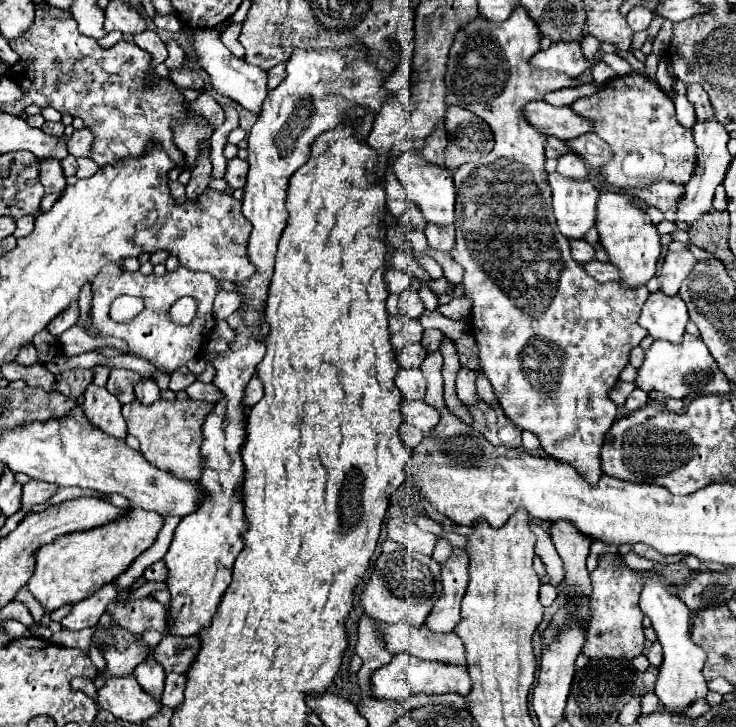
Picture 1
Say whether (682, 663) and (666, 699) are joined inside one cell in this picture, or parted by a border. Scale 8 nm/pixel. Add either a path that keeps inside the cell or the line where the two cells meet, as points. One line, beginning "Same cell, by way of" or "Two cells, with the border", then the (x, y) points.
Same cell, by way of (675, 676)

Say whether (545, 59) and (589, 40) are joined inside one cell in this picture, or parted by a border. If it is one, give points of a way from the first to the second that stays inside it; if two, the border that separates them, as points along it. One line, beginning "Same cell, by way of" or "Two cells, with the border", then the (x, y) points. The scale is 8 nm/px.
Two cells, with the border (580, 43), (583, 55), (591, 64), (591, 67)

